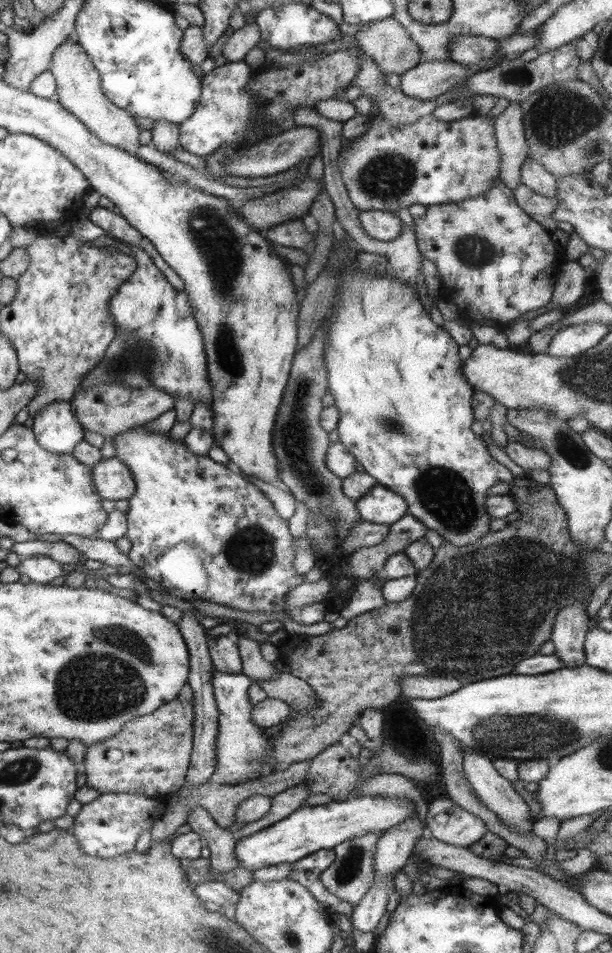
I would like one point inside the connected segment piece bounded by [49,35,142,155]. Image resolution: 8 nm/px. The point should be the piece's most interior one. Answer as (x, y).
(79, 91)

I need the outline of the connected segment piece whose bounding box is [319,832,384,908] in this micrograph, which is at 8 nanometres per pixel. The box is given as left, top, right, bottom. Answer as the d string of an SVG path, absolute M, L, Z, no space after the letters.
M384 832L366 833L362 836L355 836L331 848L335 852L334 864L319 876L324 888L338 898L353 904L354 908L361 901L361 898L367 895L375 880L374 851L376 850L378 839L383 834Z

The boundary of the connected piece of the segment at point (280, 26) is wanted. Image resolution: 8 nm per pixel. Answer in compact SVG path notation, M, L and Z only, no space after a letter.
M291 2L278 7L270 7L261 10L256 14L256 24L259 26L262 40L269 42L276 48L294 48L301 44L318 45L332 41L340 32L336 22L326 14L320 13L312 6L306 6L303 3Z

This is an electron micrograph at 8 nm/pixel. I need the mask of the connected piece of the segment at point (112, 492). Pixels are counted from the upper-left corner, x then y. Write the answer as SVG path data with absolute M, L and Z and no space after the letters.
M102 459L93 465L92 480L102 500L126 500L136 488L132 471L120 459Z

